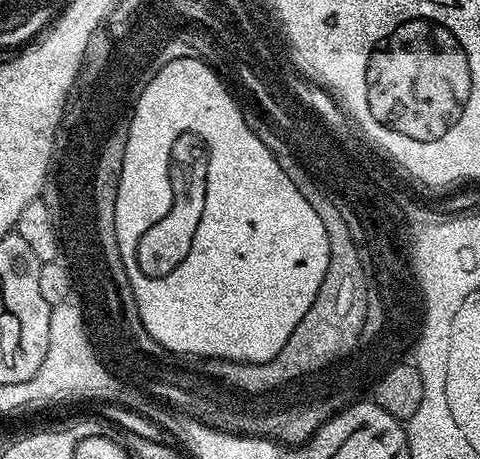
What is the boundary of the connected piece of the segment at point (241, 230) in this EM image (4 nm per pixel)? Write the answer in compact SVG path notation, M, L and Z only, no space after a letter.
M188 60L183 64L171 64L159 80L145 89L143 101L137 106L135 128L129 130L127 151L127 172L121 177L121 191L116 206L120 211L119 245L121 254L127 260L129 278L135 280L137 302L143 309L145 327L159 336L162 343L172 344L182 352L194 352L198 358L214 361L235 361L237 363L263 364L273 359L282 350L294 328L313 306L311 280L319 277L319 228L322 224L311 224L313 207L307 204L301 191L286 176L277 158L263 152L255 152L255 144L247 144L247 127L239 124L239 118L231 112L231 104L223 104L223 90L209 88L205 70L195 68Z

